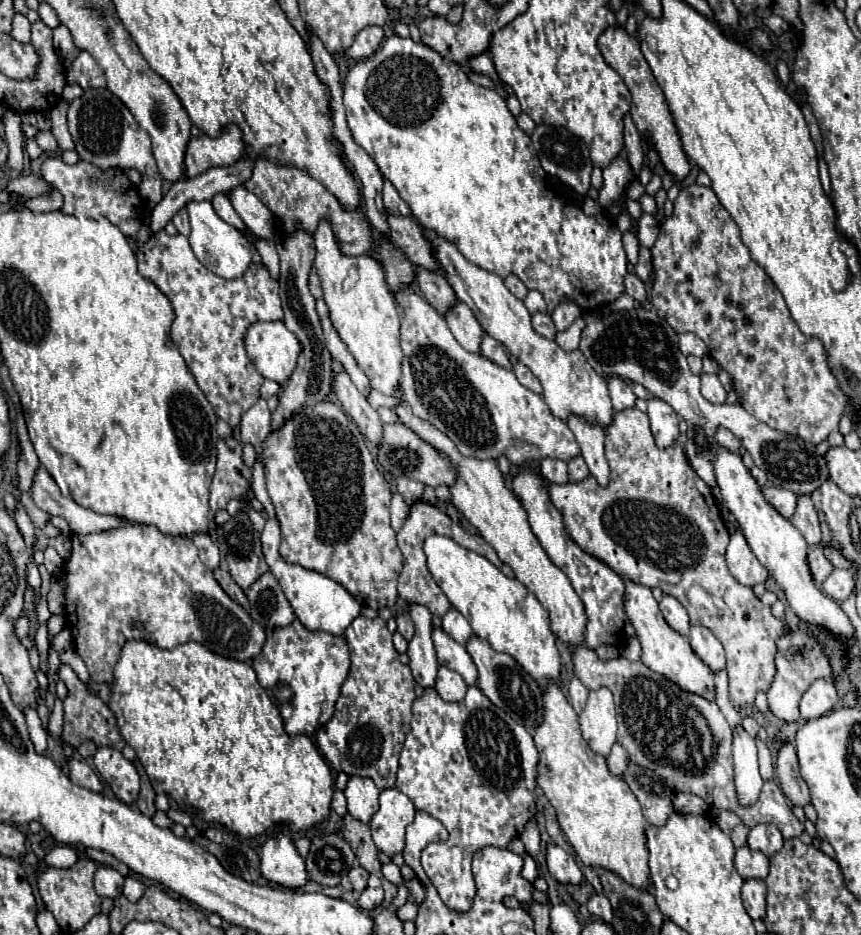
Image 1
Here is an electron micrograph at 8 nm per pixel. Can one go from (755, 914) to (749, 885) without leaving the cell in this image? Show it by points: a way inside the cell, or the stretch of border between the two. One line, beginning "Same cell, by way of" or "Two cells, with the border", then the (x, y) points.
Same cell, by way of (756, 909), (750, 900)

